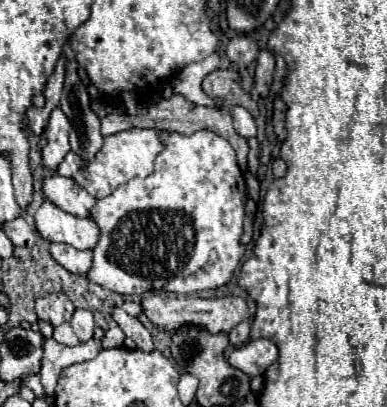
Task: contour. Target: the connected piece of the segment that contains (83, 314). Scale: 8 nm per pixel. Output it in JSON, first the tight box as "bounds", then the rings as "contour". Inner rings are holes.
{"bounds":[70,309,94,343],"contour":[[[76,309],[70,325],[72,325],[76,337],[80,339],[80,343],[86,343],[88,339],[92,339],[92,335],[94,335],[94,319],[92,319],[90,311]]]}

